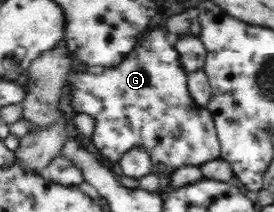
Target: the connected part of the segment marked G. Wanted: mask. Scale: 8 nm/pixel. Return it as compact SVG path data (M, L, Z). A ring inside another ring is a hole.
M162 20L154 24L152 31L144 34L144 42L128 52L118 66L112 66L102 72L88 72L86 68L75 67L66 76L69 86L70 115L88 114L94 118L93 134L89 140L96 145L102 157L119 163L120 159L132 148L142 147L152 161L152 174L164 174L168 177L175 170L185 166L200 166L221 158L221 144L217 137L213 114L206 107L198 107L187 85L187 72L183 69L180 53L169 44ZM163 164L165 171L158 172L156 166Z

